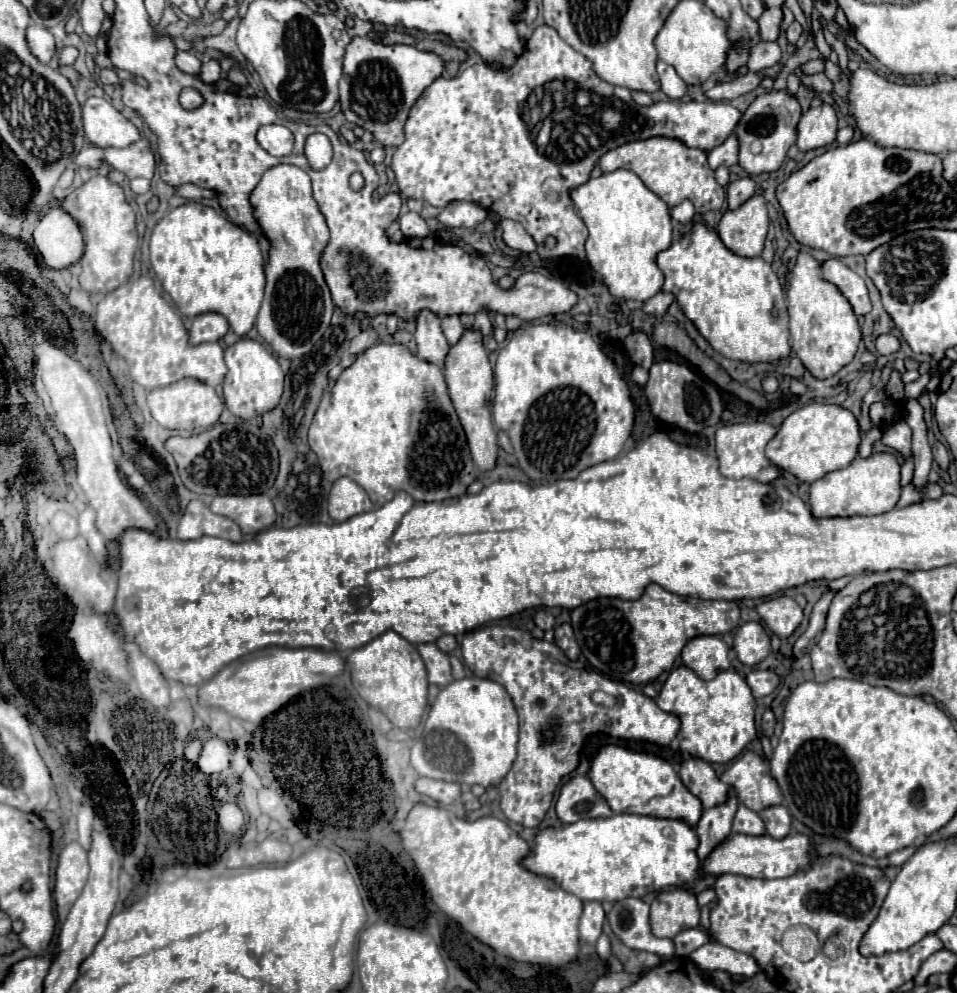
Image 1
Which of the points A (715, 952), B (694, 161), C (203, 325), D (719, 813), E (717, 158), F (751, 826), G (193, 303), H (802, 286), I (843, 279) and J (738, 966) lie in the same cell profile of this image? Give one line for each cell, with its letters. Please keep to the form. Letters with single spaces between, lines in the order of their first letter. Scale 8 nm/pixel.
A J
B
C
D
E
F
G
H
I

